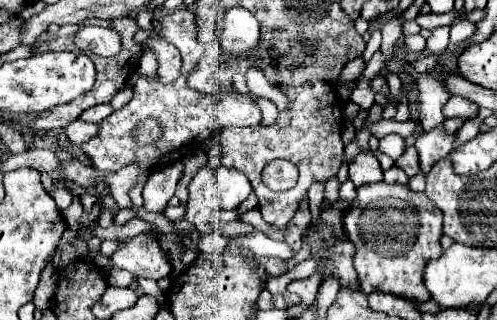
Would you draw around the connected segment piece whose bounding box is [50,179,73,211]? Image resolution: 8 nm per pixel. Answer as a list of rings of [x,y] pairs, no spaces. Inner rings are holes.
[[[53,179],[54,190],[50,193],[52,198],[55,200],[58,208],[63,211],[67,209],[72,203],[73,197],[71,197],[70,193],[66,191],[60,183],[58,183],[58,179]]]

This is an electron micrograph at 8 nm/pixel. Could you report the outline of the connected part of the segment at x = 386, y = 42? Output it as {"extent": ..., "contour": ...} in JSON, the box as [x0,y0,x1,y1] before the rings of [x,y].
{"extent":[380,17,402,75],"contour":[[[396,17],[392,21],[388,21],[388,23],[384,23],[384,27],[382,27],[382,47],[380,47],[380,51],[386,57],[386,67],[382,69],[384,75],[390,73],[388,71],[388,61],[394,57],[394,45],[396,45],[396,41],[400,37],[402,37],[402,27],[400,27],[400,23],[398,23]]]}

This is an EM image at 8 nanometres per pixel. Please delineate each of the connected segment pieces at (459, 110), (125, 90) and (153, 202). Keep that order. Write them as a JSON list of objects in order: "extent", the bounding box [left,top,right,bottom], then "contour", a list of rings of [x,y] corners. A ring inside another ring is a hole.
[{"extent":[444,95,478,119],"contour":[[[454,95],[450,97],[450,101],[446,103],[444,107],[444,117],[446,119],[452,119],[452,117],[460,117],[460,119],[472,119],[478,115],[478,107],[476,103],[472,103],[470,99],[464,99],[460,95]]]},{"extent":[110,85,132,109],"contour":[[[124,85],[116,95],[114,95],[114,99],[110,101],[110,105],[114,107],[114,109],[120,109],[122,105],[126,105],[128,101],[130,101],[130,97],[132,97],[132,85]]]},{"extent":[144,163,182,213],"contour":[[[168,163],[168,167],[158,167],[148,177],[144,185],[144,209],[150,213],[162,213],[174,195],[176,183],[182,175],[182,163]]]}]

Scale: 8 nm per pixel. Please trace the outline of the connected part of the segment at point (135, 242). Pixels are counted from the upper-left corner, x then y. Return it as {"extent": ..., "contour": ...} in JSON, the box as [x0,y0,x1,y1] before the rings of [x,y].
{"extent":[110,235,170,281],"contour":[[[136,235],[132,239],[126,239],[110,259],[114,267],[154,281],[168,277],[170,273],[168,261],[164,259],[154,235]]]}

